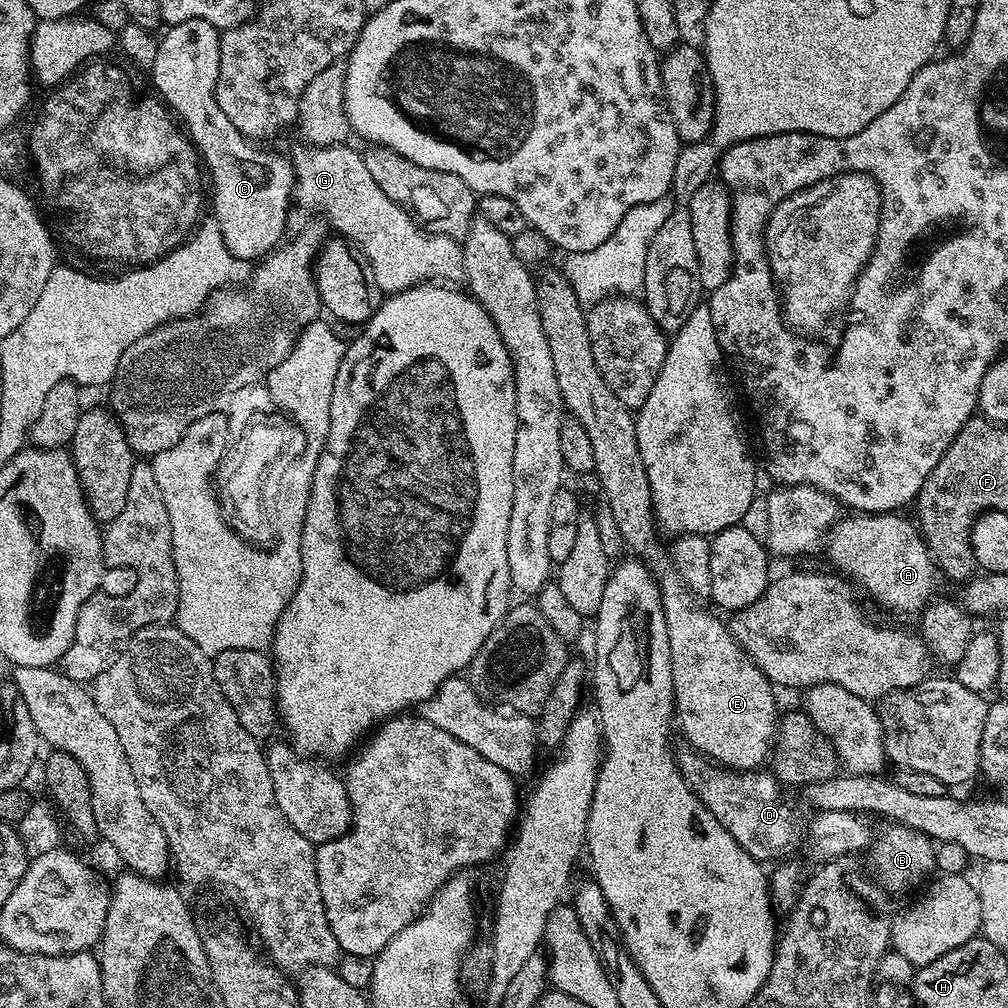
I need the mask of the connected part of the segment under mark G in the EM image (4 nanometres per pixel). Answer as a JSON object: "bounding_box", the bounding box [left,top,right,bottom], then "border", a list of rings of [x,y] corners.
{"bounding_box":[291,146,464,294],"border":[[[303,146],[291,153],[296,172],[294,200],[308,208],[324,208],[327,223],[343,239],[353,243],[374,270],[381,293],[391,294],[429,282],[460,282],[464,279],[464,249],[459,239],[421,230],[408,211],[398,206],[370,178],[363,155],[352,146],[325,148]]]}

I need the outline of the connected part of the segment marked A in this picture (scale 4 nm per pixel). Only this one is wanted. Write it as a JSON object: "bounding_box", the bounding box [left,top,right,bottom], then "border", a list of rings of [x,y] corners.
{"bounding_box":[826,514,938,612],"border":[[[904,514],[846,516],[828,529],[826,549],[831,567],[849,581],[860,583],[882,607],[892,612],[923,612],[936,594],[938,569],[919,527],[913,521],[911,524]]]}

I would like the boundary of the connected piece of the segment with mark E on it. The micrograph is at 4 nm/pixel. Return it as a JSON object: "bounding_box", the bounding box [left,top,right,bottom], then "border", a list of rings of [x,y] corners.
{"bounding_box":[536,270,778,772],"border":[[[544,270],[539,273],[536,280],[536,301],[538,302],[538,310],[542,318],[542,330],[546,330],[546,343],[550,345],[550,354],[554,358],[554,375],[558,377],[558,390],[560,397],[564,403],[567,415],[573,420],[582,422],[583,428],[586,430],[586,435],[590,437],[590,442],[594,446],[594,466],[596,471],[594,473],[595,479],[600,479],[600,488],[604,491],[603,503],[613,511],[614,519],[618,524],[618,531],[622,534],[624,539],[624,547],[633,557],[647,558],[652,569],[652,574],[657,586],[660,588],[660,610],[666,616],[666,634],[668,635],[668,666],[670,669],[670,696],[674,701],[674,716],[680,719],[680,728],[684,731],[684,736],[688,739],[687,747],[700,753],[701,756],[712,761],[713,764],[735,770],[738,772],[750,772],[761,767],[760,764],[769,759],[770,753],[774,748],[774,741],[776,739],[776,729],[778,727],[778,711],[776,712],[776,696],[774,693],[774,685],[764,677],[764,671],[756,665],[754,661],[746,654],[746,650],[742,650],[740,643],[732,637],[731,632],[728,631],[728,625],[722,619],[719,620],[715,616],[715,611],[707,612],[703,608],[701,601],[698,597],[690,591],[680,580],[678,573],[673,568],[673,563],[670,559],[669,553],[666,548],[656,541],[656,531],[658,525],[656,523],[656,513],[652,510],[652,491],[650,490],[650,482],[646,474],[646,466],[642,462],[642,454],[638,450],[638,434],[636,433],[636,417],[626,407],[622,406],[622,402],[618,402],[618,398],[614,398],[614,390],[610,390],[610,386],[606,386],[606,382],[602,378],[602,374],[598,370],[598,366],[594,362],[594,354],[590,350],[590,334],[588,333],[588,318],[586,315],[585,307],[580,303],[580,300],[574,294],[574,290],[570,286],[570,282],[565,278],[563,271],[556,270],[556,272],[548,272]]]}

